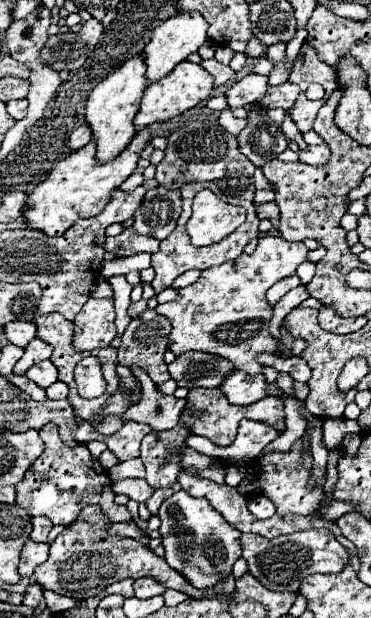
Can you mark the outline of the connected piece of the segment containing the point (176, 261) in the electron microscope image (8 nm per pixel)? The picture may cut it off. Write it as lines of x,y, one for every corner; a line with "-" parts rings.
185,183
185,185
179,189
179,191
181,191
181,199
183,199
183,213
181,213
181,217
179,217
179,221
177,221
177,227
175,227
175,231
171,233
171,237
165,239
165,241
161,241
159,251
157,251
157,253
153,255
153,259
151,259
151,267
155,269
155,279
153,279
151,285
153,285
155,293
161,293
163,289
171,287
171,283
173,283
181,273
185,273
185,271
189,271
189,269
207,269
207,267
221,265
221,263
225,263
225,261
237,259
237,257
243,253
245,245
259,235
259,231
257,231
259,217
257,217
257,211
255,211
253,201
239,199
237,203
247,209
247,221
243,223
243,227
235,229
235,231
233,231
231,235
227,235
219,245
209,245
209,247
195,247
195,245
191,245
191,239
189,239
189,235
187,235
187,221
189,221
189,217
191,217
191,199
193,199
195,193
201,191
203,187
213,189
217,195
225,195
219,187
215,187
215,183

